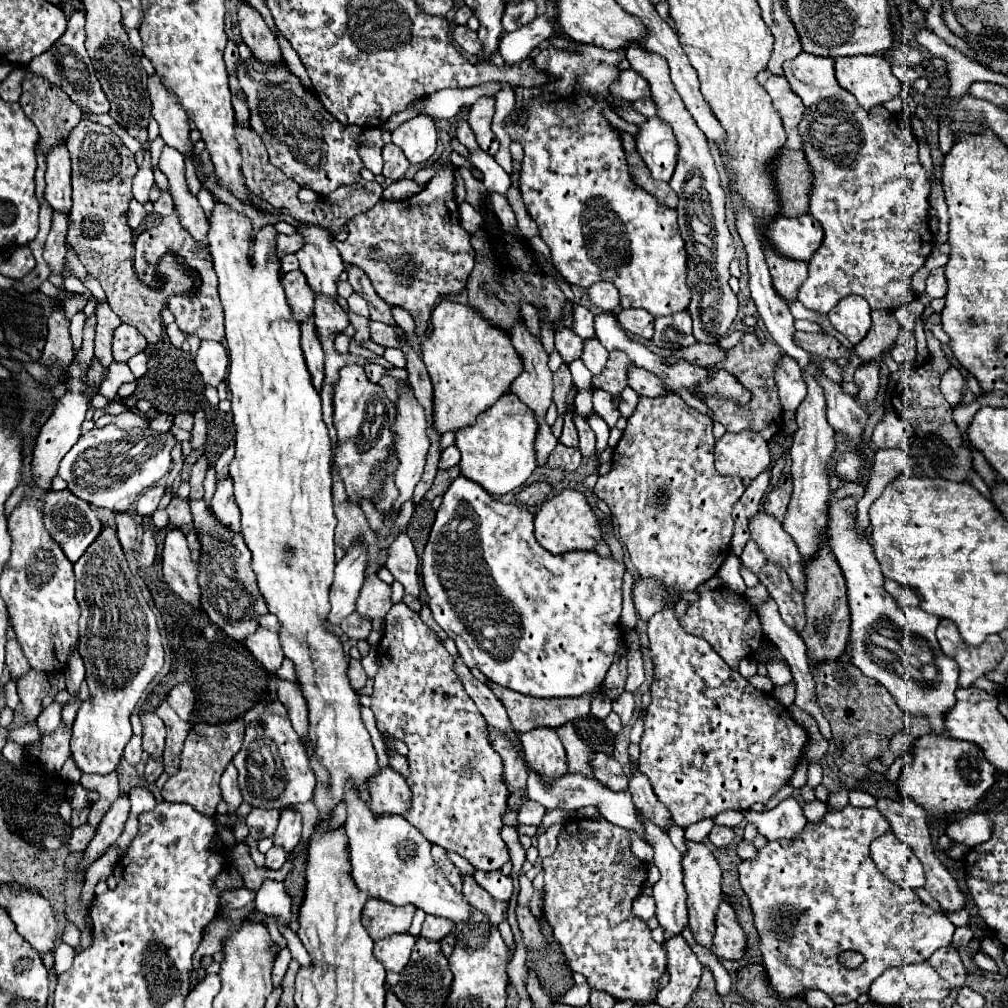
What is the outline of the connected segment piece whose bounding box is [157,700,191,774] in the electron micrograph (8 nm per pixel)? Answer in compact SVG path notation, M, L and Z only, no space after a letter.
M163 700L163 704L157 708L157 714L161 716L161 720L167 726L167 744L165 744L165 752L163 752L165 770L175 774L177 768L179 768L179 754L181 754L183 742L185 742L189 730L191 730L191 724L183 722L177 716L177 712L169 706L167 700Z

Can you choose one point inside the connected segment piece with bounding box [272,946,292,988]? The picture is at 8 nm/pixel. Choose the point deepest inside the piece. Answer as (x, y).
(281, 964)

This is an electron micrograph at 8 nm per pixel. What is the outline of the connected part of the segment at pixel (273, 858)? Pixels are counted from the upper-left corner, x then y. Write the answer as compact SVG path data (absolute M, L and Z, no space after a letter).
M273 846L273 848L265 854L265 858L267 858L267 866L269 866L271 870L279 870L279 868L285 864L287 852L285 852L281 846Z

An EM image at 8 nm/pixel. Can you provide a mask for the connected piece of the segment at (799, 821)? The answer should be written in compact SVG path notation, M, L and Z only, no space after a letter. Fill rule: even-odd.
M793 796L779 802L773 810L765 810L765 812L743 810L743 816L747 822L755 824L759 834L763 834L769 842L773 840L795 842L801 836L803 828L807 826L803 808Z

